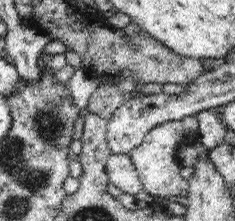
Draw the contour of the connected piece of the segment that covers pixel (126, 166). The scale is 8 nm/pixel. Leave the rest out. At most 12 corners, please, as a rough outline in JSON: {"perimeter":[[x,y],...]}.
{"perimeter":[[110,153],[108,181],[127,195],[144,191],[129,155]]}

